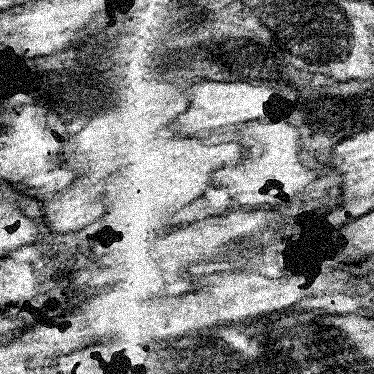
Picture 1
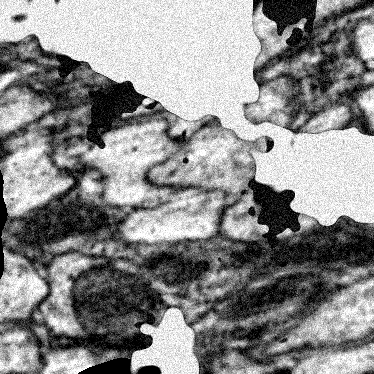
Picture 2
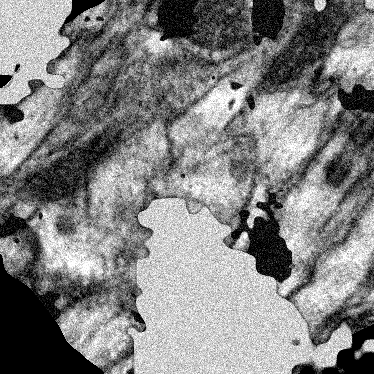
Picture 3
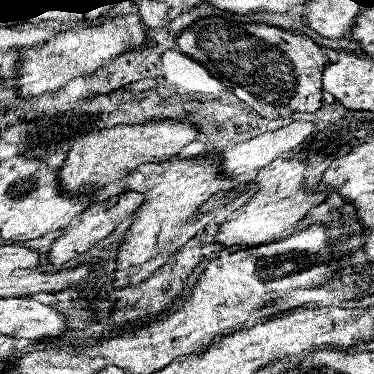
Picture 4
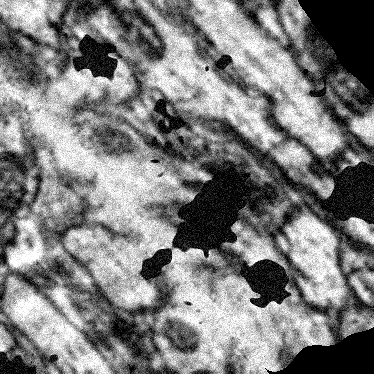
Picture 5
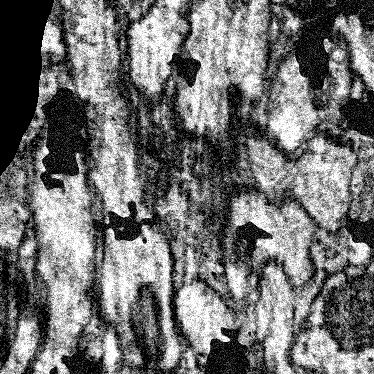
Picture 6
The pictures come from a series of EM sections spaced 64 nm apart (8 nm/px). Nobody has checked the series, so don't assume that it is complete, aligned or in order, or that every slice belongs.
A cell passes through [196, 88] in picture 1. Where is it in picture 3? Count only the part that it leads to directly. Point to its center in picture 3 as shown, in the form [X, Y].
[205, 124]

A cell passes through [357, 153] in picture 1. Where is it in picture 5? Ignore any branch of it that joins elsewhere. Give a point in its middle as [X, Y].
[33, 0]

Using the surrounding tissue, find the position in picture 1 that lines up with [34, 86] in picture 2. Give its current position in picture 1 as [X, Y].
[369, 247]

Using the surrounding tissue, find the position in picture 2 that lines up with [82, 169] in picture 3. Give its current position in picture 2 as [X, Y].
[307, 247]

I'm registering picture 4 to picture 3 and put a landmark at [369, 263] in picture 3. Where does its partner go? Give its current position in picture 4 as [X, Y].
[260, 360]

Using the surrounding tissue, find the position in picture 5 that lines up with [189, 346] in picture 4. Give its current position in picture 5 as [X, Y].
[260, 114]

